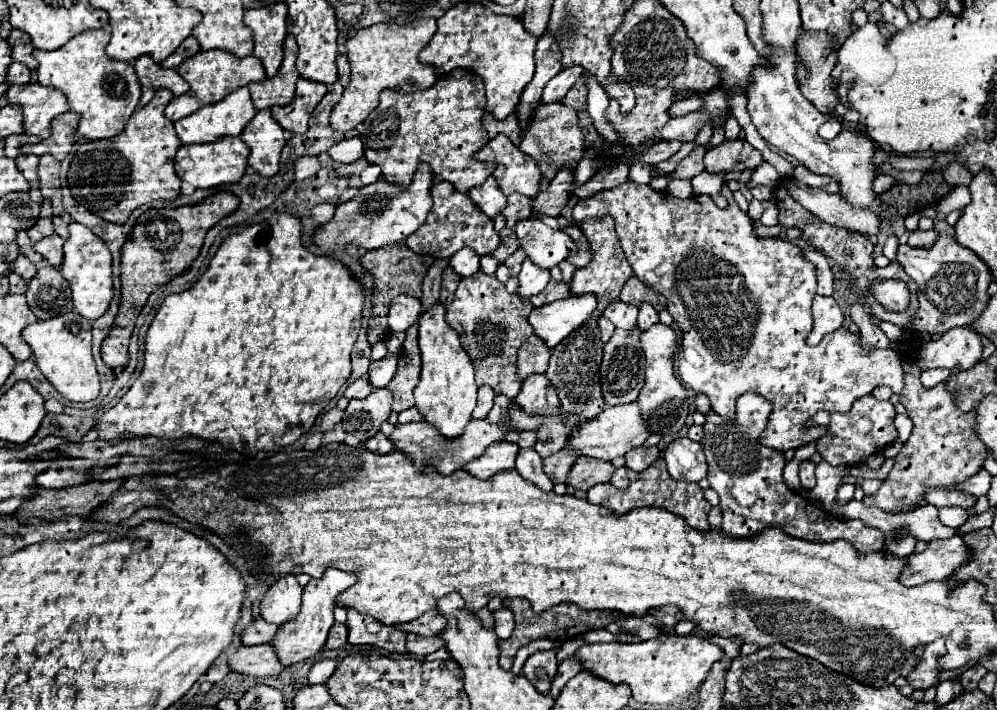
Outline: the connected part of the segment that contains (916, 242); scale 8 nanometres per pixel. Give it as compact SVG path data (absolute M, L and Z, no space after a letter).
M931 229L931 231L913 231L911 235L909 235L909 239L907 239L907 243L909 245L913 245L913 247L929 247L933 241L935 241L935 231Z

